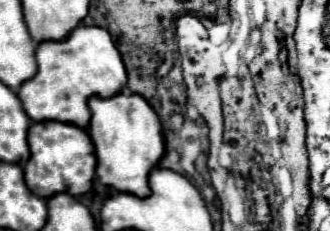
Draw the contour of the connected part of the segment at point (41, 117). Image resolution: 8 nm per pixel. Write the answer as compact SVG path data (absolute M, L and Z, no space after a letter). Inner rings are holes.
M77 26L63 42L41 42L37 48L37 66L37 74L27 80L17 94L23 110L35 122L59 120L87 128L91 120L87 98L91 98L91 94L111 98L111 94L121 94L127 86L123 58L111 40L111 34L97 26Z

